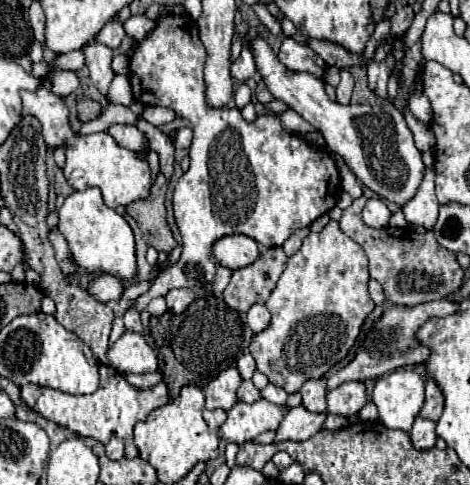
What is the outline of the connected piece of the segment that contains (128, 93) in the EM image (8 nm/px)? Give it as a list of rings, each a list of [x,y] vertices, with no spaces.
[[[115,75],[111,81],[109,93],[107,93],[109,103],[119,103],[119,105],[131,105],[133,103],[133,91],[131,91],[131,81],[127,75]]]

